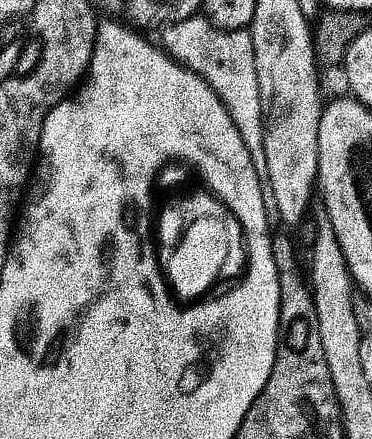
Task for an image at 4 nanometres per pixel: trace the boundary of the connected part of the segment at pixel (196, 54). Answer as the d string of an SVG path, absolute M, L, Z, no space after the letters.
M192 24L174 25L166 28L160 44L175 61L184 63L194 73L200 74L208 83L237 124L241 137L249 148L257 151L262 148L266 132L266 115L260 99L259 77L255 69L255 51L248 32L220 33L212 27L192 29Z

